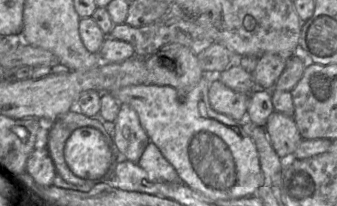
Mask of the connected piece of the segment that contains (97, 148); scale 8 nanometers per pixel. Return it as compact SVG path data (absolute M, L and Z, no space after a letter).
M96 128L75 129L64 146L64 158L71 172L85 180L105 175L111 163L111 150L104 135Z

